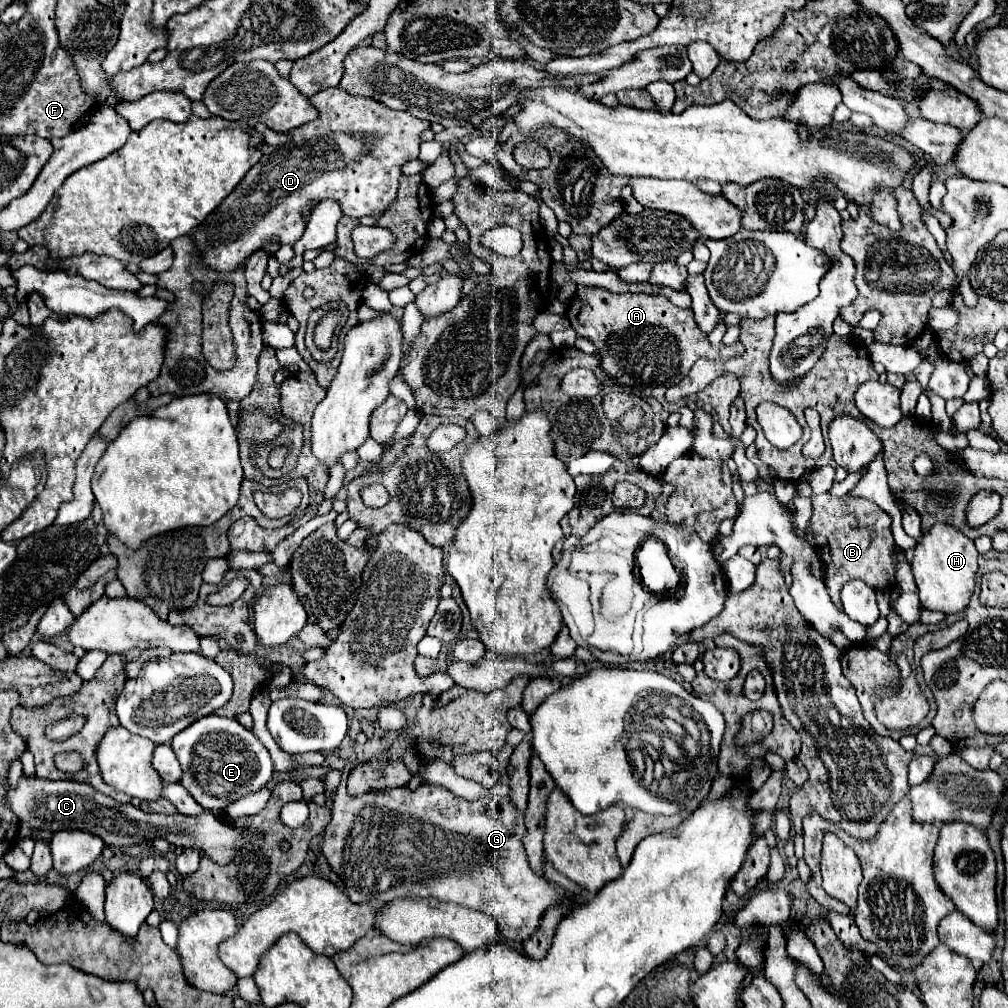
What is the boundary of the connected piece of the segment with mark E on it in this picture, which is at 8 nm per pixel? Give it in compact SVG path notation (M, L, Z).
M217 714L205 716L181 730L171 740L171 748L183 766L181 784L187 786L191 796L205 810L223 810L245 794L267 786L273 776L273 762L267 748L235 718L223 718Z

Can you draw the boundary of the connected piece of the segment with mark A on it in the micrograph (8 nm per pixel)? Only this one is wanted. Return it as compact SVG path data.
M577 286L565 316L579 336L585 336L599 348L601 368L607 370L613 380L641 396L657 398L669 412L675 412L675 406L665 400L665 390L677 384L679 374L687 374L697 358L723 360L745 352L741 342L733 346L713 346L697 328L693 310L679 308L663 296L613 294L597 286Z

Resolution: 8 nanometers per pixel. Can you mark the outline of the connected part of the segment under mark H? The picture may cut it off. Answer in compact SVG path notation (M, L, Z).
M935 524L927 534L923 534L919 544L915 546L915 554L911 560L915 584L919 588L917 594L919 594L921 608L943 612L943 614L963 612L975 588L977 556L979 552L975 544L963 532L957 532L953 526Z

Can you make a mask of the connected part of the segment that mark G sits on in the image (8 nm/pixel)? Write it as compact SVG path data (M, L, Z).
M343 782L333 802L331 822L323 834L323 854L337 874L343 872L345 858L345 884L353 884L353 900L359 904L367 902L377 908L393 902L395 898L437 898L441 902L453 902L493 916L503 938L523 942L539 928L541 916L549 908L557 904L567 904L571 912L573 908L579 908L583 904L581 896L567 892L553 882L547 882L531 870L523 848L523 836L525 820L513 808L509 797L491 796L489 802L489 796L483 796L469 802L453 796L445 788L421 784L417 790L401 786L385 792L373 790L353 798L347 796Z

